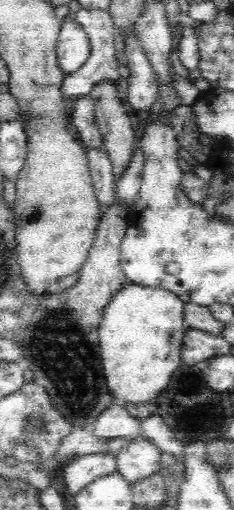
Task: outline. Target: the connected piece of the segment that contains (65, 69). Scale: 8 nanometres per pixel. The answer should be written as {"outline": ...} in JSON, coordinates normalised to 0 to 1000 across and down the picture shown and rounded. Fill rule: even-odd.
{"outline":[[[329,41],[265,45],[252,80],[244,80],[244,118],[252,137],[282,145],[321,143],[389,112],[380,73]]]}

